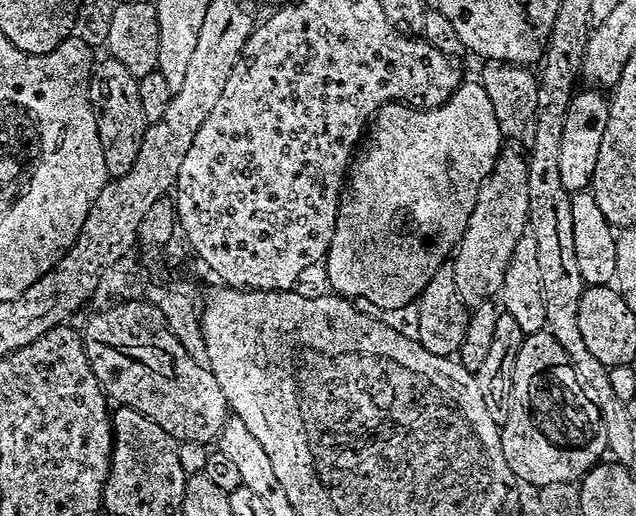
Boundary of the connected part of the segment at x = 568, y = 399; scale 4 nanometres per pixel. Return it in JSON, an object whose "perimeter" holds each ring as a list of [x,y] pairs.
{"perimeter":[[[528,334],[523,339],[517,352],[517,360],[513,364],[511,401],[507,408],[507,421],[502,423],[499,431],[499,439],[501,452],[505,452],[505,464],[509,464],[512,475],[518,481],[520,478],[521,481],[535,486],[534,488],[562,482],[578,483],[607,454],[605,424],[601,420],[599,409],[577,380],[565,348],[561,348],[561,344],[557,344],[551,334]]]}

